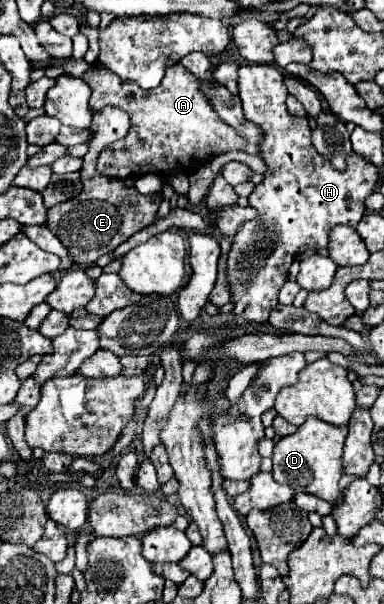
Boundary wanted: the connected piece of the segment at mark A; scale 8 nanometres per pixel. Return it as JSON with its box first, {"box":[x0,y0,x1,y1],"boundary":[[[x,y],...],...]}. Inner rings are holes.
{"box":[83,63,247,179],"boundary":[[[93,63],[83,81],[93,91],[89,101],[91,113],[111,105],[123,109],[131,119],[129,133],[101,151],[97,159],[97,171],[101,175],[115,179],[139,179],[147,173],[161,173],[165,177],[175,173],[187,175],[201,167],[201,163],[229,151],[245,151],[247,147],[247,141],[231,125],[225,125],[225,121],[217,117],[217,111],[213,109],[209,97],[205,97],[199,79],[193,77],[193,73],[189,73],[181,63],[169,67],[161,85],[151,91],[145,91],[131,81],[121,81],[101,63]]]}

